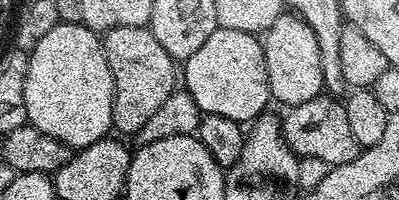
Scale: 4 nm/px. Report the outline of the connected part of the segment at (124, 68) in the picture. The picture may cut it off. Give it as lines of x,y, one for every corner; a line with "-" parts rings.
117,26
102,33
105,62
113,74
113,114
111,127
124,137
134,137
147,119
177,91
177,62
153,38
150,27

